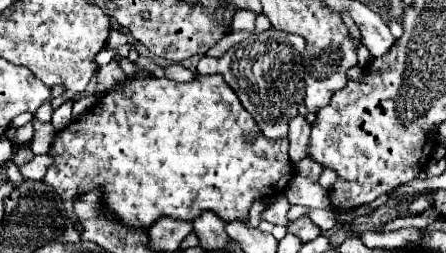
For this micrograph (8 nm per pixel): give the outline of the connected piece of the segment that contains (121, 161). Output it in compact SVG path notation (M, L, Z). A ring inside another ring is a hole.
M220 74L196 76L186 84L168 78L128 80L122 88L102 96L84 118L72 120L56 132L48 154L54 162L42 182L60 194L74 224L78 224L72 208L74 200L90 190L100 190L102 204L114 218L130 228L146 230L162 216L192 222L206 210L224 222L248 220L250 206L260 198L282 194L294 174L294 164L288 156L288 138L270 142Z

